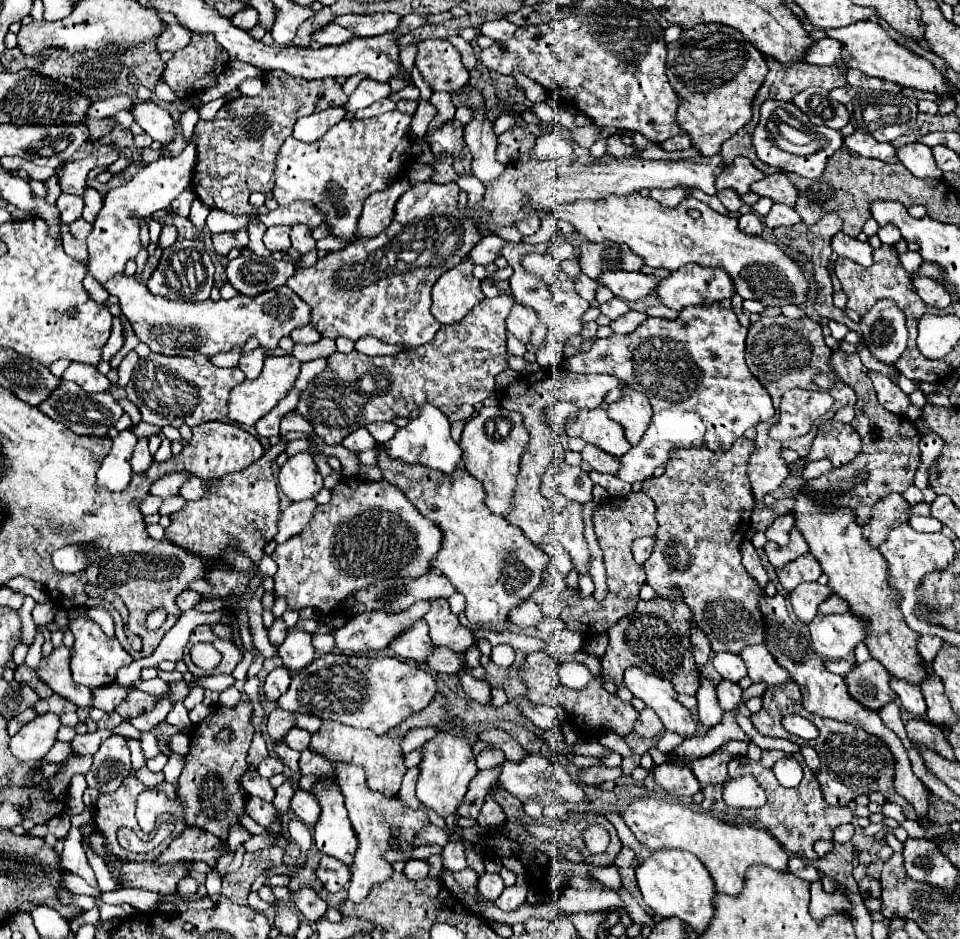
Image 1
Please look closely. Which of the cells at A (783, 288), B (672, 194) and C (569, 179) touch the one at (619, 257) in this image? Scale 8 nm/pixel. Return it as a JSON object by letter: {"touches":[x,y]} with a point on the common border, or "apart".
{"A":{"touches":[623,244]},"B":"apart","C":"apart"}

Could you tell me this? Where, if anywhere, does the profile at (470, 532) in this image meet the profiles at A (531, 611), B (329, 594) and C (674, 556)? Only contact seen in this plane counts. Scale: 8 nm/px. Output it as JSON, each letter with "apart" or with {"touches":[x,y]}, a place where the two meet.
{"A":{"touches":[521,603]},"B":{"touches":[422,513]},"C":"apart"}

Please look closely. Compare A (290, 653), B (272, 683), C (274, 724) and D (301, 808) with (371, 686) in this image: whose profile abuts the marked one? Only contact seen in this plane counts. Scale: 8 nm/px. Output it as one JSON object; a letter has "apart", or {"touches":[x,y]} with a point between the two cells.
{"A":{"touches":[306,666]},"B":{"touches":[287,689]},"C":{"touches":[284,709]},"D":"apart"}

